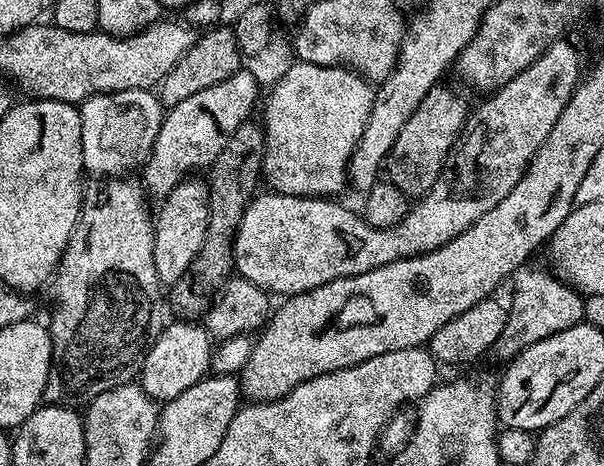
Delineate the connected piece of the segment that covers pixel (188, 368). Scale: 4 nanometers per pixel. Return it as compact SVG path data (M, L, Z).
M195 321L168 322L149 349L137 376L144 393L156 401L166 401L185 393L197 381L201 381L211 371L211 352L213 340L206 326Z

